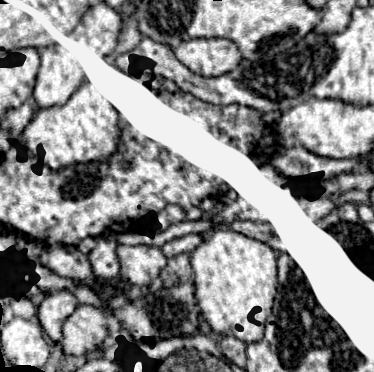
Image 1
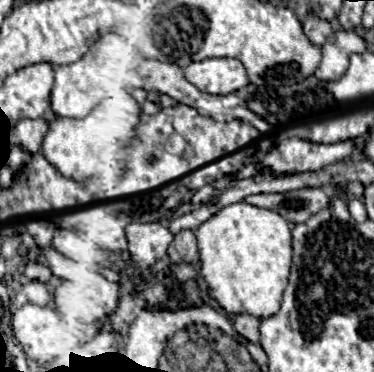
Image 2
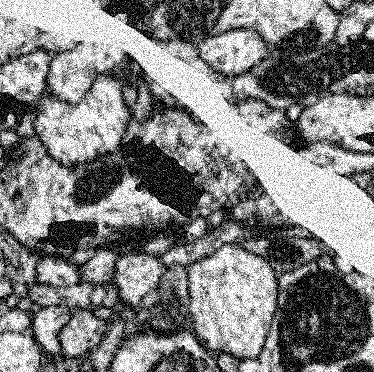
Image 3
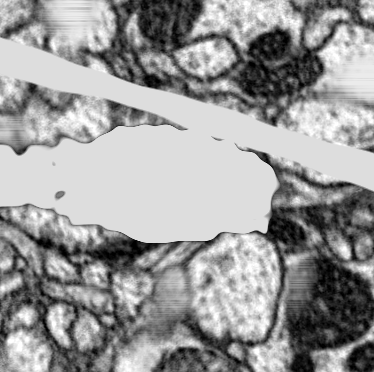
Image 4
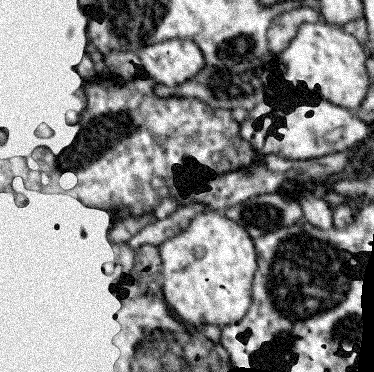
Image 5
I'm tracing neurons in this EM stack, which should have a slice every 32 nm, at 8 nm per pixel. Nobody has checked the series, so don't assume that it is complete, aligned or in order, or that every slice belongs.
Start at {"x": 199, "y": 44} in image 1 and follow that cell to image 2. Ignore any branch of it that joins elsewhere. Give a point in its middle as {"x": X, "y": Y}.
{"x": 218, "y": 77}

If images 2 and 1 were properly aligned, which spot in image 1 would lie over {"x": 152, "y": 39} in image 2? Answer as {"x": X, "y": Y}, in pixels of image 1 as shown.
{"x": 146, "y": 18}

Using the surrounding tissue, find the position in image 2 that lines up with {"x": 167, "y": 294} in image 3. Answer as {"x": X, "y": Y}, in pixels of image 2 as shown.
{"x": 175, "y": 261}

